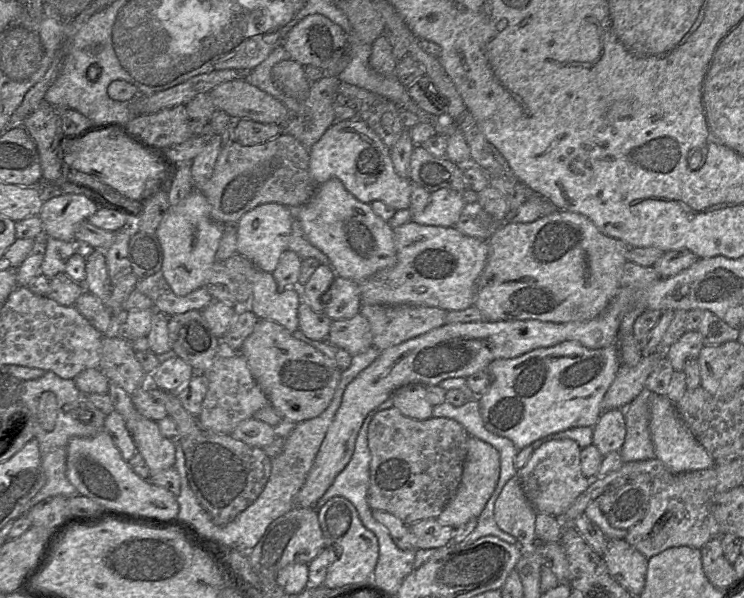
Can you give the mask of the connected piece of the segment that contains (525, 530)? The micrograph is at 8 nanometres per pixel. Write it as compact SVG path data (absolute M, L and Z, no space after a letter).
M518 475L511 478L503 487L494 505L494 519L498 527L515 537L517 544L524 550L536 550L536 544L539 543L535 533L535 521L537 511L526 498L522 489Z

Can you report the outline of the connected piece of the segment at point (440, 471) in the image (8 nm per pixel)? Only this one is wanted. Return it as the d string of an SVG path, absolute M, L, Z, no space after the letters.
M395 407L377 412L368 428L370 508L388 512L406 525L436 519L459 486L469 437L452 419L415 420L402 415Z

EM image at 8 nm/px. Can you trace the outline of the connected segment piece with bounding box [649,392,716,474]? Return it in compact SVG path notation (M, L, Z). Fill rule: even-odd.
M653 393L649 397L649 430L654 446L655 458L659 459L674 474L711 468L716 464L705 448L695 439L681 420L675 404L667 395Z

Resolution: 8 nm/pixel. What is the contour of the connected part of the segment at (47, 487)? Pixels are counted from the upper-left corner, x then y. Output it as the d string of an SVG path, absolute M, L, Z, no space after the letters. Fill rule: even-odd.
M59 452L46 454L46 460L42 460L42 467L46 476L46 482L39 492L23 506L23 514L37 503L54 496L72 497L79 495L76 488L70 483L66 475L66 455Z

